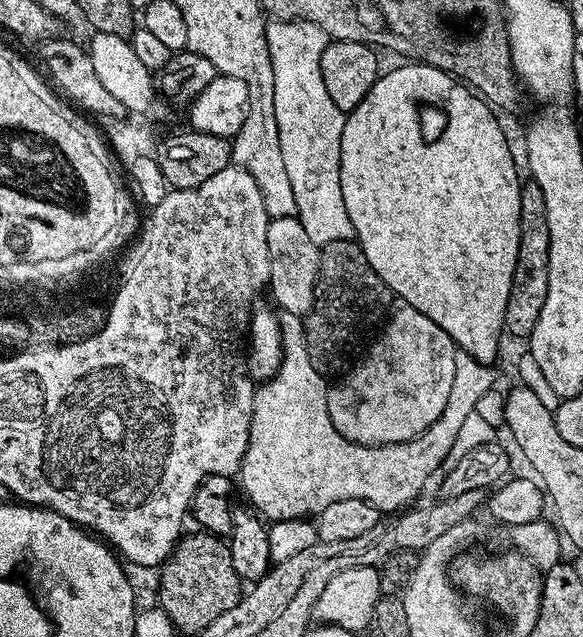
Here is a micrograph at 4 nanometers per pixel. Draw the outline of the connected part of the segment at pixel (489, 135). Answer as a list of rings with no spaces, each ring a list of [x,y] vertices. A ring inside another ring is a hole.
[[[404,62],[401,64],[404,64],[401,68],[392,68],[389,72],[387,69],[383,74],[376,77],[374,86],[368,91],[366,98],[362,98],[362,102],[358,102],[358,106],[353,112],[347,113],[346,127],[342,130],[342,150],[340,151],[342,202],[346,202],[346,214],[350,214],[350,222],[356,231],[354,239],[366,254],[366,262],[370,262],[370,266],[374,266],[374,274],[378,274],[378,278],[382,278],[382,282],[386,282],[386,286],[391,290],[393,297],[410,302],[410,306],[414,306],[414,310],[422,310],[422,314],[426,314],[426,318],[430,318],[430,322],[442,326],[442,330],[448,328],[504,328],[506,298],[510,298],[510,282],[514,278],[514,262],[518,262],[518,238],[520,237],[518,206],[520,205],[520,186],[522,183],[522,176],[516,173],[516,160],[512,157],[511,150],[508,149],[507,138],[504,137],[504,128],[496,121],[497,113],[473,89],[457,80],[450,73],[419,62]]]

